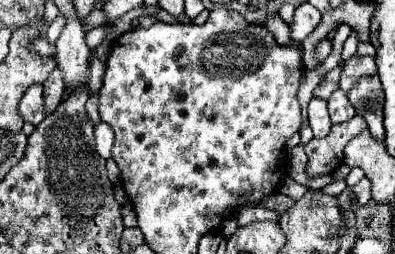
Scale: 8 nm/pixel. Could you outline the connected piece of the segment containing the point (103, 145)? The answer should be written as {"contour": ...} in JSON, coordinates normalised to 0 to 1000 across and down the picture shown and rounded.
{"contour":[[[251,480],[251,488],[241,496],[241,567],[246,567],[246,598],[251,598],[251,614],[261,614],[266,630],[281,622],[286,512],[281,512],[266,480]]]}

